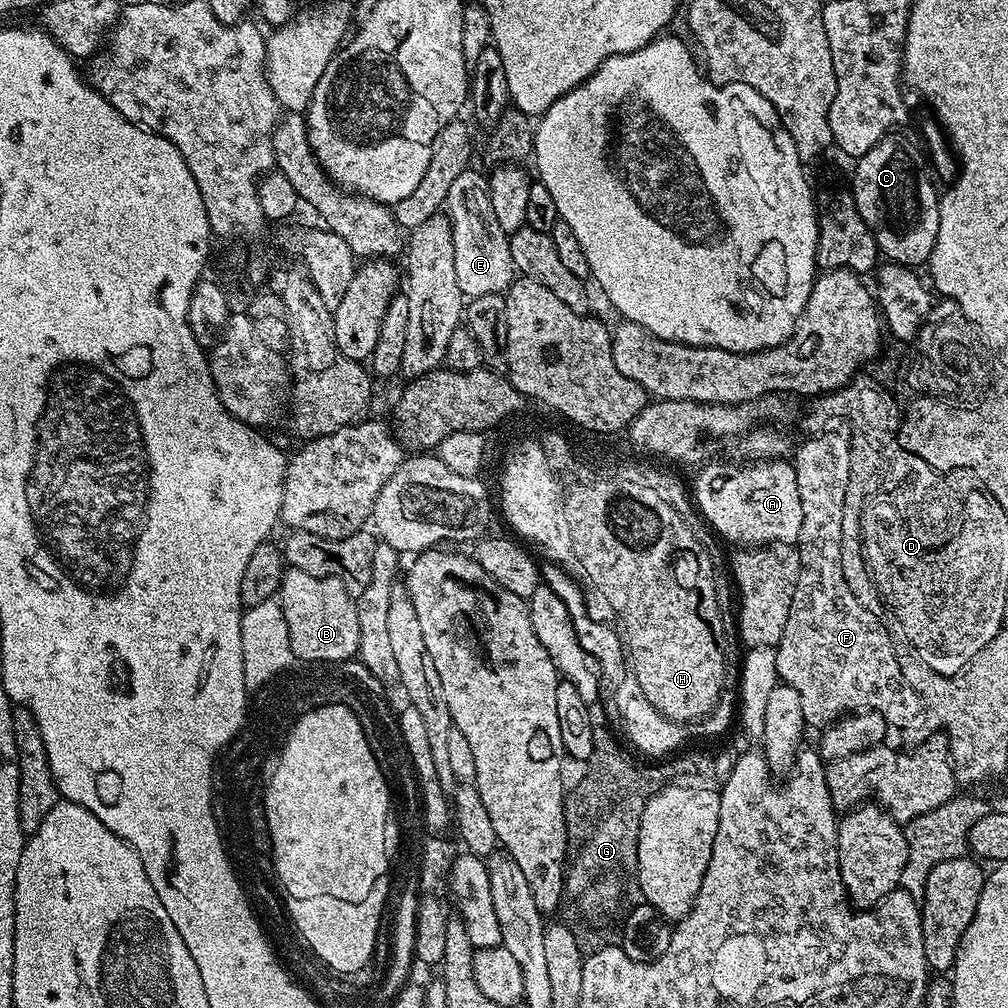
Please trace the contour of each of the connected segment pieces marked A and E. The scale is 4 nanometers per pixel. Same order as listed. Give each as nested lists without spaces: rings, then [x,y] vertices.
[[[784,458],[748,463],[708,464],[697,474],[694,503],[700,515],[721,541],[736,544],[732,546],[795,545],[802,530],[795,467]]]
[[[475,170],[458,174],[450,185],[446,215],[452,223],[454,234],[454,271],[458,278],[458,290],[462,290],[465,298],[503,293],[514,279],[514,269],[510,258],[509,233],[498,226],[498,218],[490,202],[488,176],[481,176]]]

